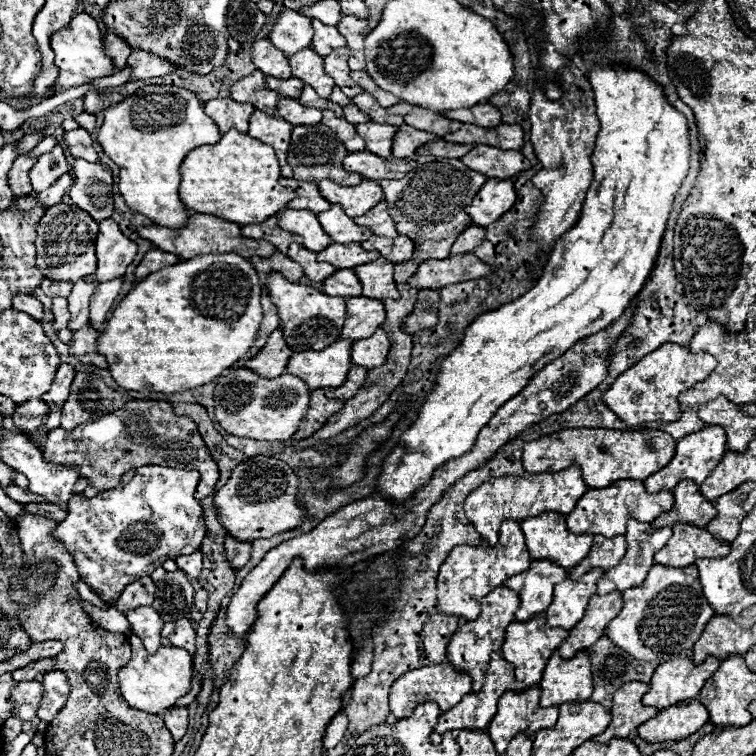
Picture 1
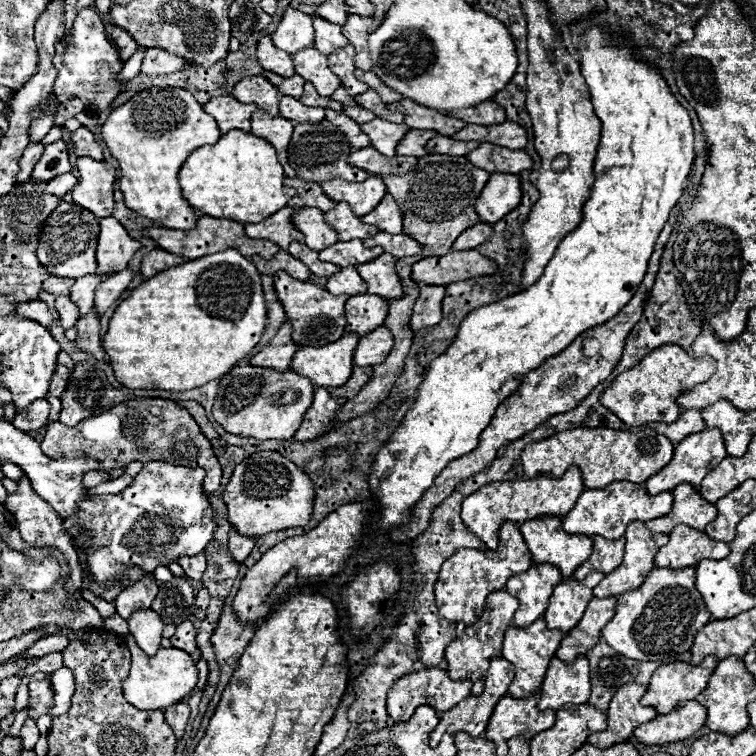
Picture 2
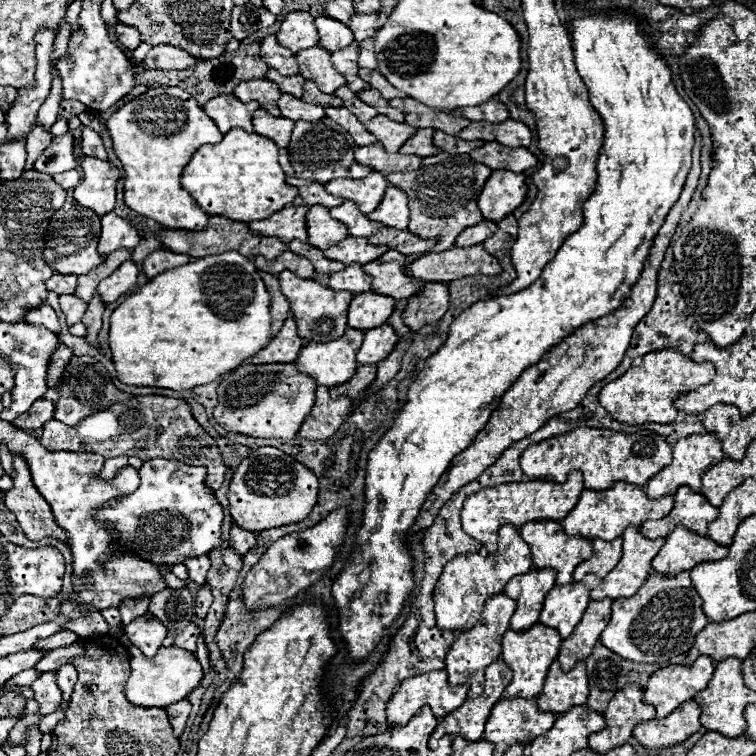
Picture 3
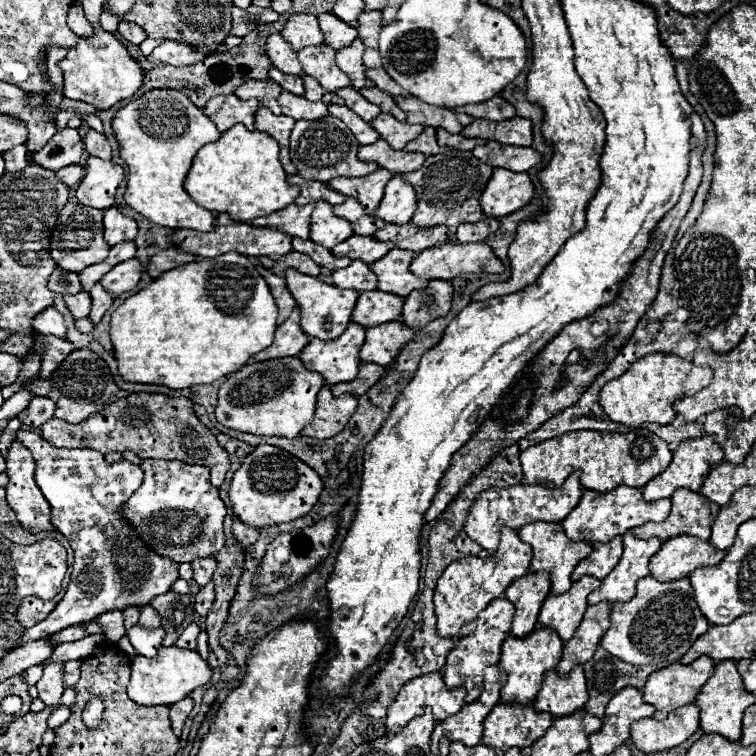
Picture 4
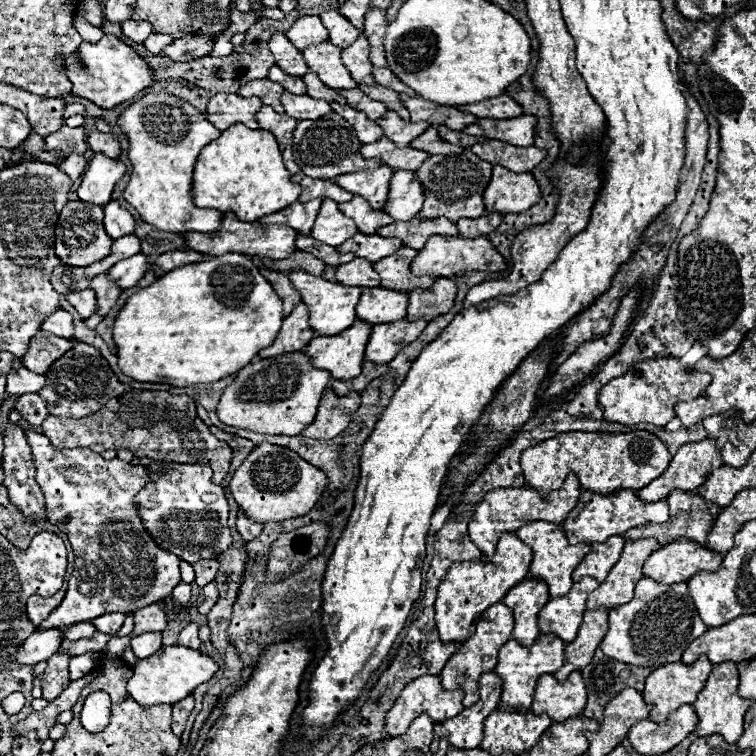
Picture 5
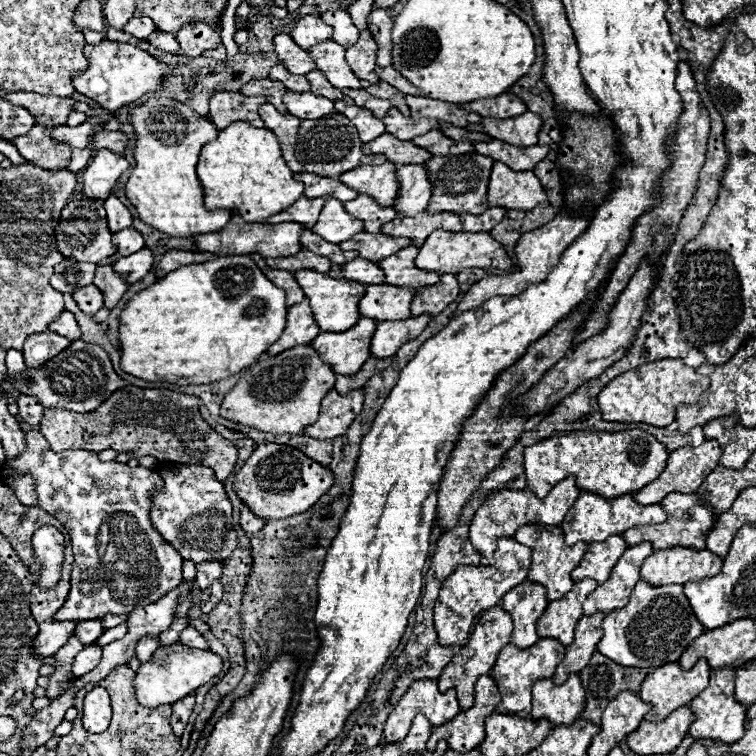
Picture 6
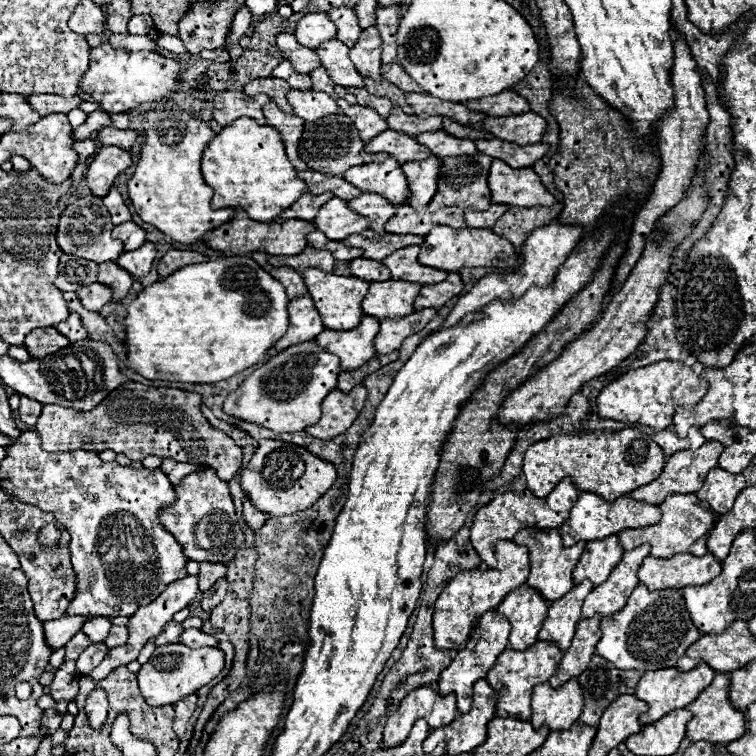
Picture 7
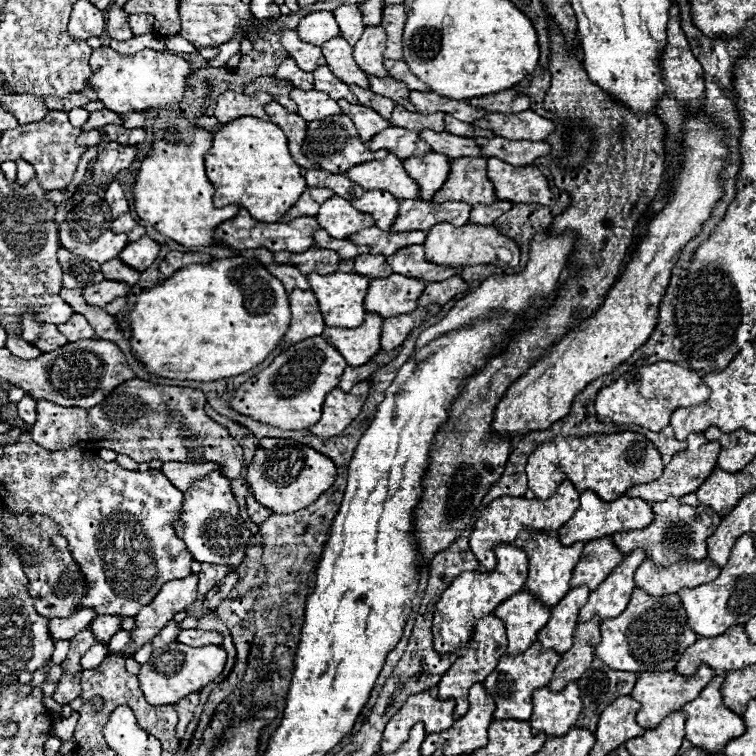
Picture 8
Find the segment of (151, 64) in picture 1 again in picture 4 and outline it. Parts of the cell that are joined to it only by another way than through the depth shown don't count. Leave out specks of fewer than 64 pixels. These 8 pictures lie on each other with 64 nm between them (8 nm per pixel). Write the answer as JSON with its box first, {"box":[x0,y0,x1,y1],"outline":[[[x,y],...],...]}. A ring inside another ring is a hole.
{"box":[150,42,206,66],"outline":[[[164,42],[160,44],[150,56],[150,62],[162,62],[162,64],[170,64],[170,66],[188,66],[188,64],[196,64],[198,60],[202,60],[206,54],[196,52],[194,48],[186,46],[186,44],[176,44],[176,42]]]}

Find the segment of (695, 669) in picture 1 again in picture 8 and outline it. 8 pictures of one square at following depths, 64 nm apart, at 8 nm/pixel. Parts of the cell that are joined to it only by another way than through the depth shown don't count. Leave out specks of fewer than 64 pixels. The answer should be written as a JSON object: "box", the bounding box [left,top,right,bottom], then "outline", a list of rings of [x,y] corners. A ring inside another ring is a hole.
{"box":[630,664,716,730],"outline":[[[702,664],[690,678],[680,676],[680,674],[674,672],[674,670],[672,670],[672,672],[644,672],[644,674],[638,678],[638,682],[636,682],[636,686],[634,686],[632,694],[630,694],[634,700],[638,700],[638,702],[642,704],[642,710],[636,714],[638,724],[640,724],[644,730],[656,728],[664,716],[668,716],[668,714],[680,710],[686,702],[694,700],[694,698],[712,682],[714,676],[716,676],[716,672],[714,672],[708,664]]]}

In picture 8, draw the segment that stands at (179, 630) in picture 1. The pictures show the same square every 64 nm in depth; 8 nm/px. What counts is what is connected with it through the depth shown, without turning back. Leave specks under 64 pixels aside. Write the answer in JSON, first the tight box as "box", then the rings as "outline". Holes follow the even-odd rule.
{"box":[178,628,222,648],"outline":[[[190,628],[190,630],[182,630],[178,634],[178,640],[192,646],[192,648],[198,648],[198,646],[204,646],[204,644],[220,644],[222,636],[218,632],[204,632],[204,630],[198,630],[198,628]]]}

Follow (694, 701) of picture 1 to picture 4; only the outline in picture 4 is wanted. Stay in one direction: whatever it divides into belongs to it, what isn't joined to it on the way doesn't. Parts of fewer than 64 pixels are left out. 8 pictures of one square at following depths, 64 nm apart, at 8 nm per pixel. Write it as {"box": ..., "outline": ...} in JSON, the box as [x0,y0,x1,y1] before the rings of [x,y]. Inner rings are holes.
{"box":[630,704,698,752],"outline":[[[686,704],[672,710],[666,720],[642,718],[634,722],[630,738],[642,752],[660,752],[682,744],[698,728],[698,708],[694,704]]]}

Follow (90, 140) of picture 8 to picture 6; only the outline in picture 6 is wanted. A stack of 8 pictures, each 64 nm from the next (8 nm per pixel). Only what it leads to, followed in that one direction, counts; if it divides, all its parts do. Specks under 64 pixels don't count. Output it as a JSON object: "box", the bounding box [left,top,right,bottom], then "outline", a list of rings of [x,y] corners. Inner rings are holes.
{"box":[68,146,92,174],"outline":[[[88,146],[88,148],[72,148],[72,158],[70,158],[70,162],[68,162],[68,172],[72,170],[74,174],[78,174],[86,164],[88,164],[88,160],[90,160],[90,152],[92,152],[92,146]]]}

